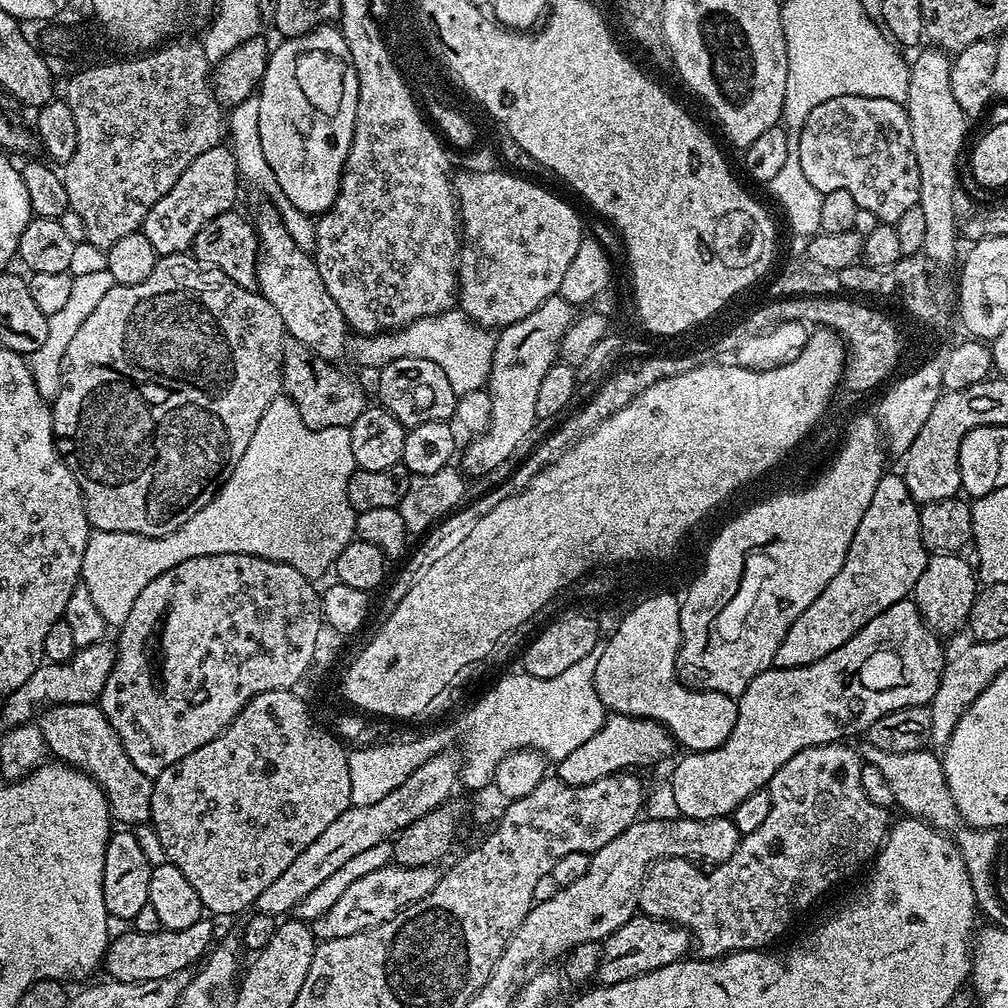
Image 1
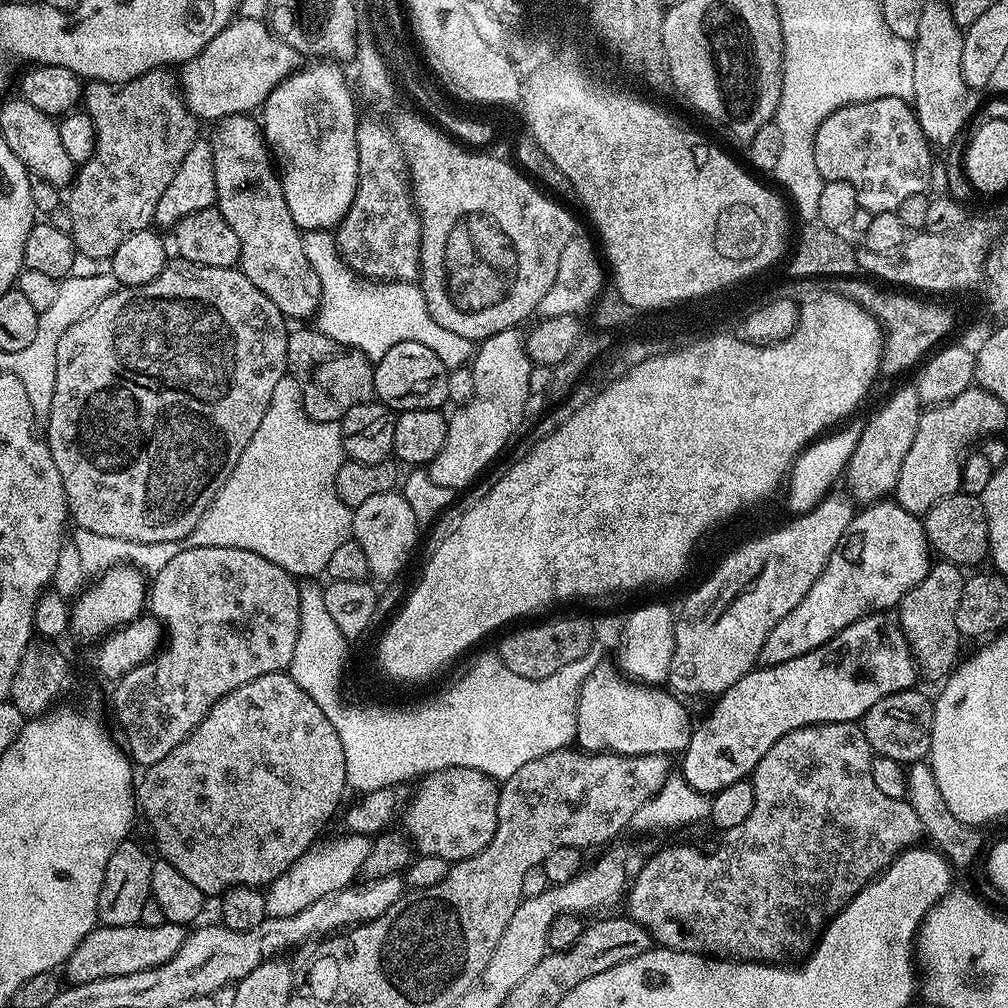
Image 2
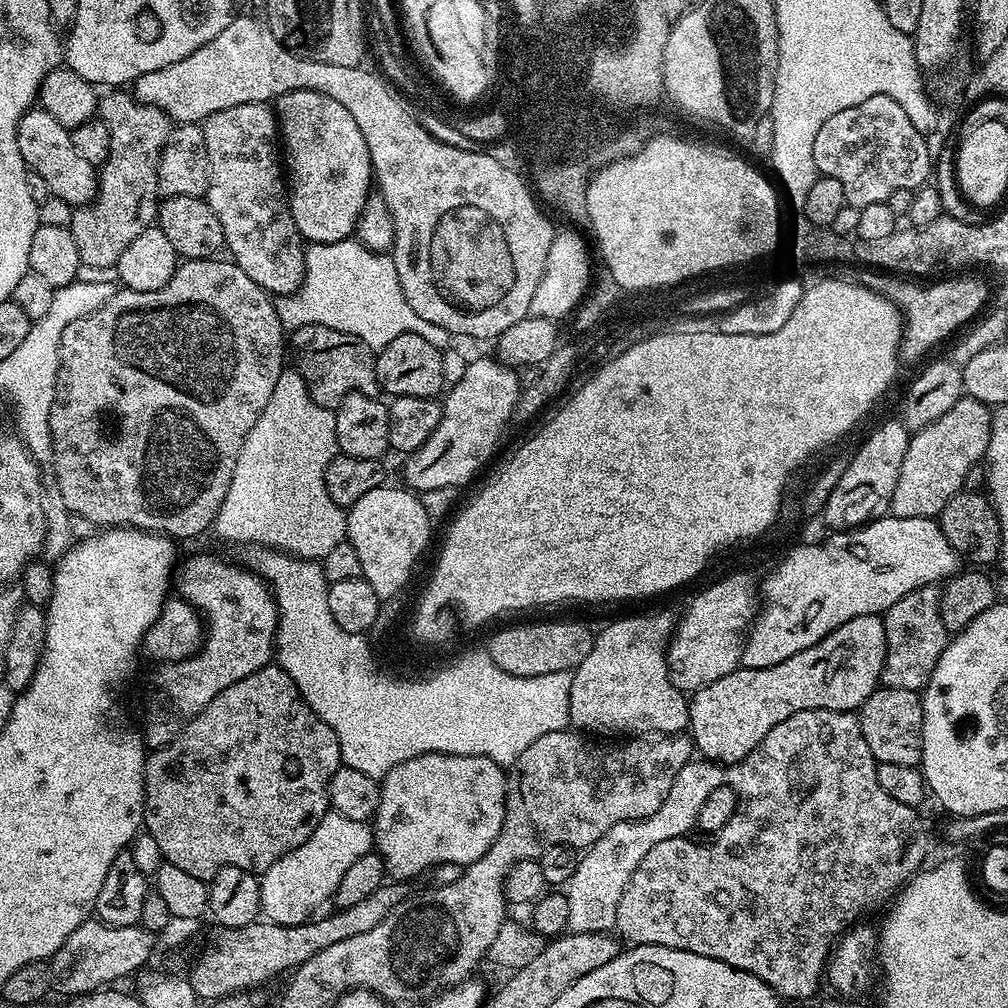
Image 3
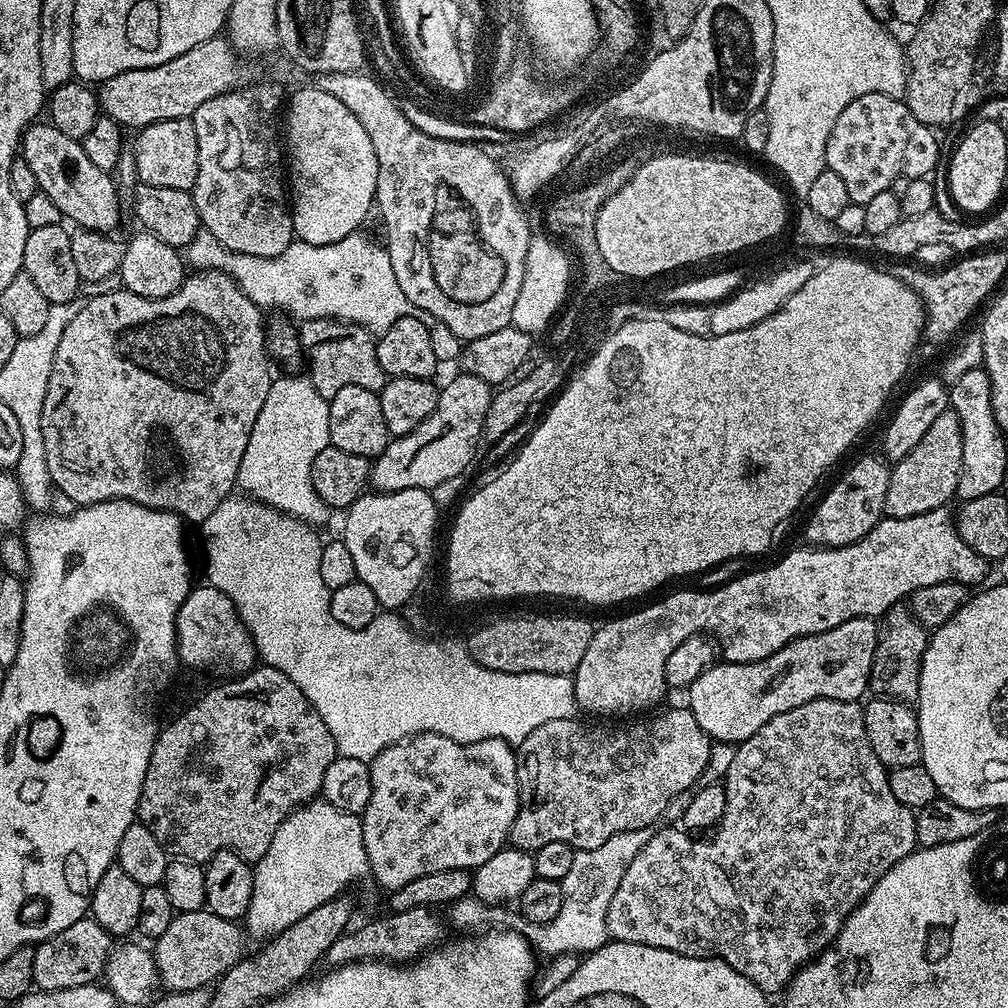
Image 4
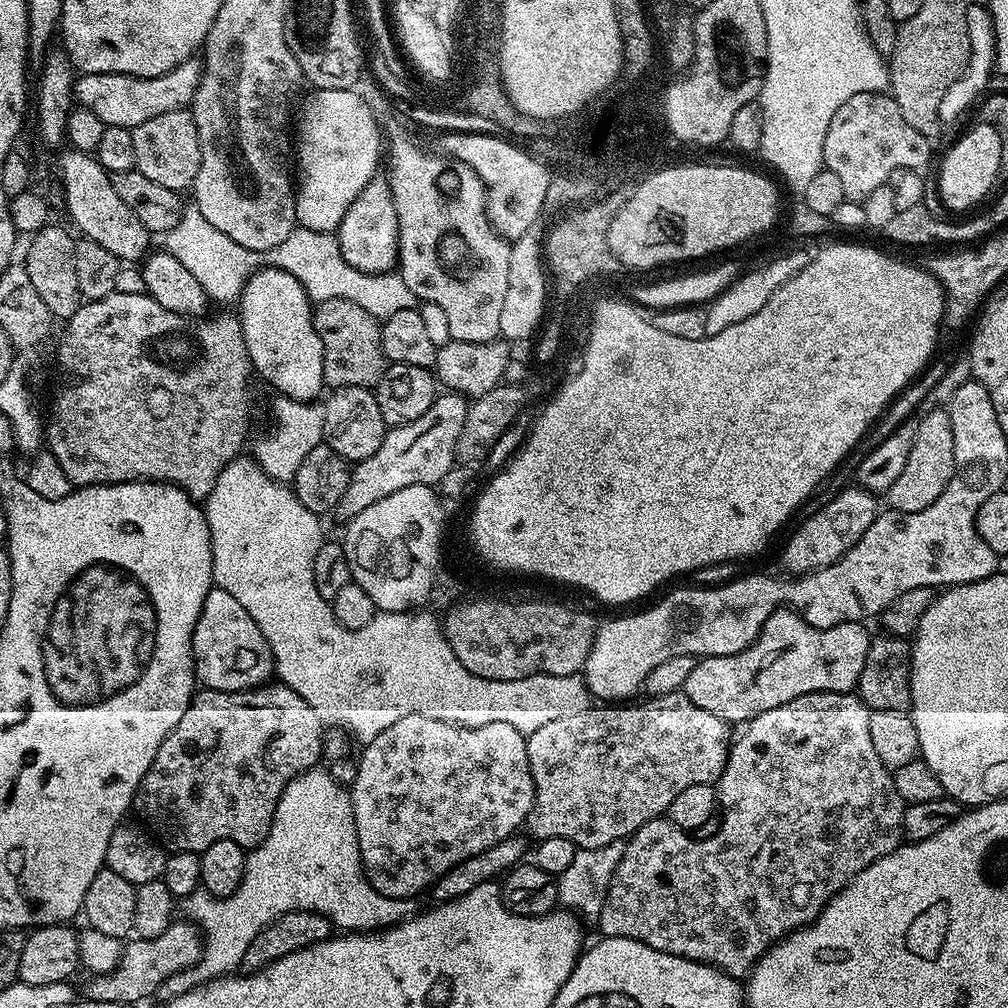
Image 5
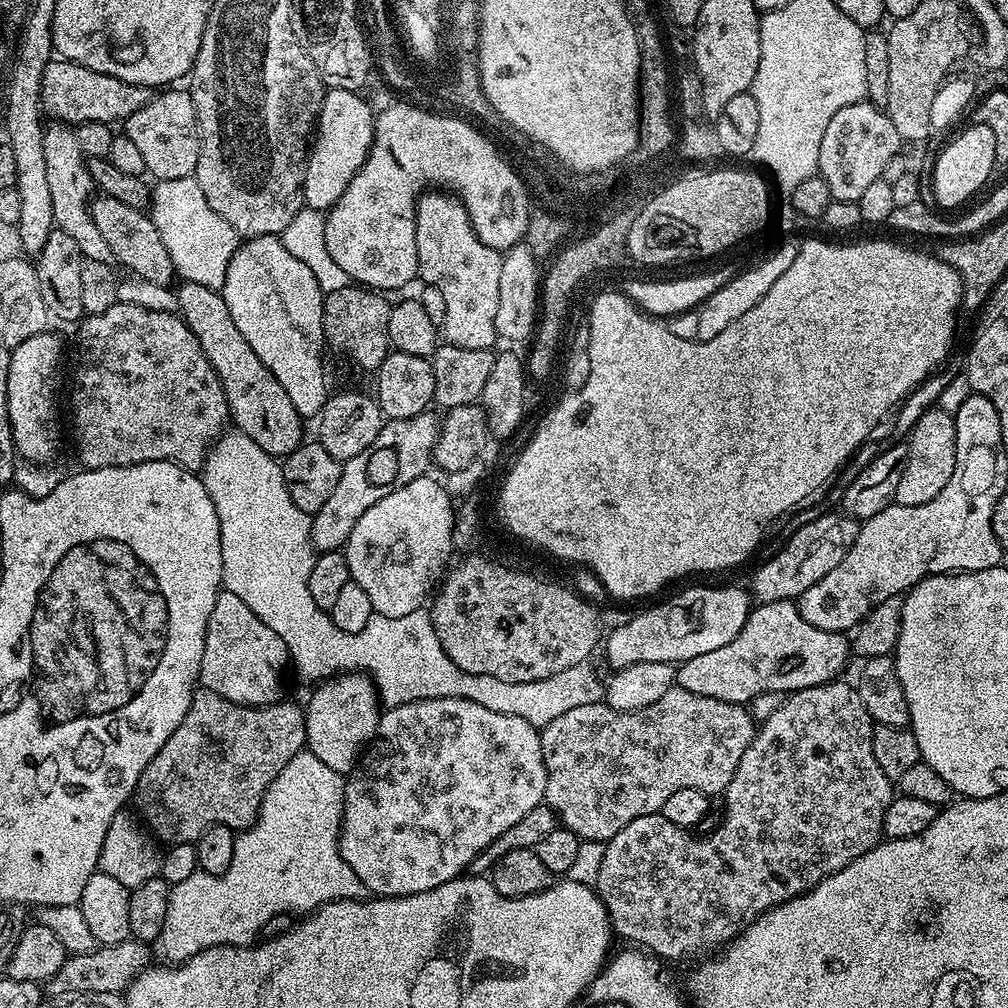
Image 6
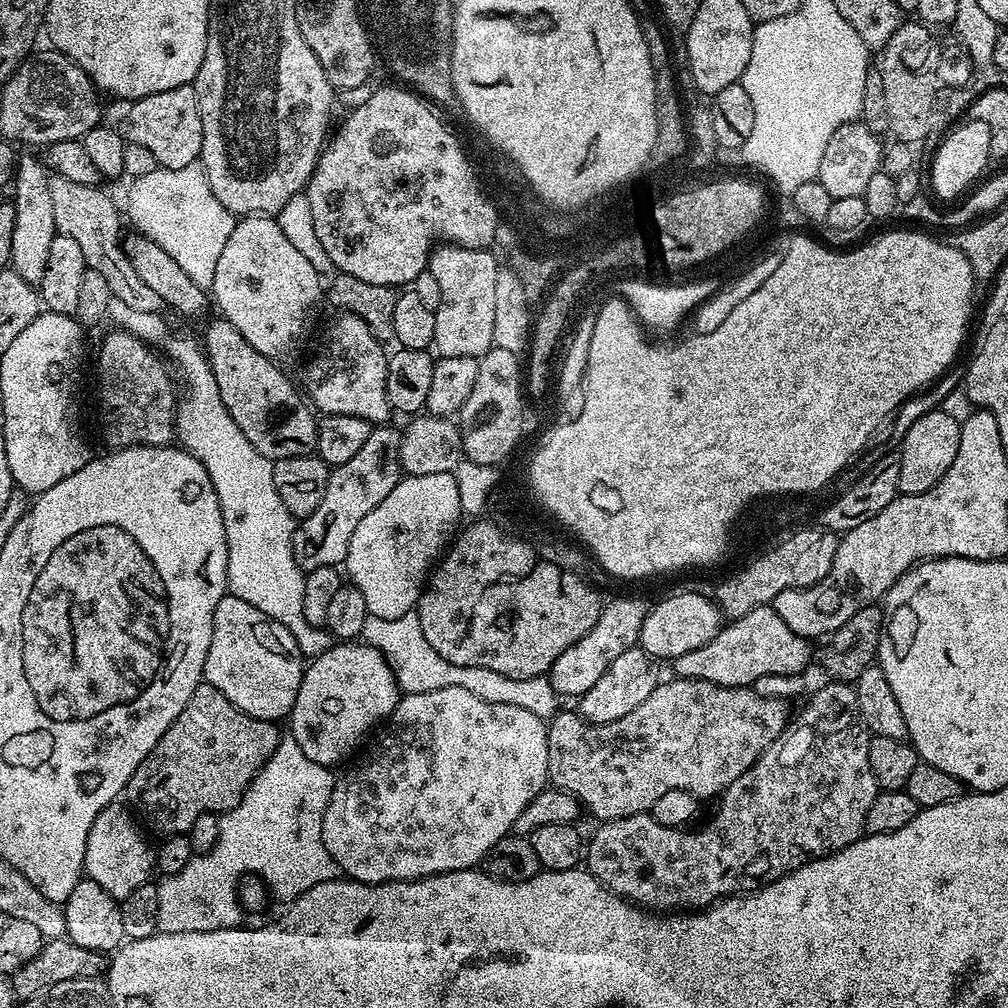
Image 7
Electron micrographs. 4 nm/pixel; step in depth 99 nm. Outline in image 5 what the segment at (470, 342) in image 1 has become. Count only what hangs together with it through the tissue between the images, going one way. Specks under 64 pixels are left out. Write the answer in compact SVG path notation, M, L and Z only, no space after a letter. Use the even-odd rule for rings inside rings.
M194 206L183 209L177 225L166 234L166 251L174 254L190 274L194 274L203 288L206 290L209 301L220 303L220 306L232 306L239 301L240 291L246 286L246 282L257 268L261 267L261 253L246 250L246 246L238 246L234 238L226 238L222 230L210 226L206 218ZM298 226L292 231L290 238L282 242L282 246L272 248L270 259L271 267L294 274L294 278L302 282L309 300L313 302L346 298L350 302L358 302L362 310L377 318L398 314L398 310L410 310L418 304L410 286L406 286L406 282L402 282L402 278L395 271L366 274L362 270L354 270L354 266L350 266L350 262L342 258L342 250L331 232L315 232Z

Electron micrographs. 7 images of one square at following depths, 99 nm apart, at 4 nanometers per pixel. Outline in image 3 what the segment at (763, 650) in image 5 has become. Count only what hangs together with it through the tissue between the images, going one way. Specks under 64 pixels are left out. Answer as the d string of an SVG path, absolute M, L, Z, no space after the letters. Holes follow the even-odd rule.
M859 616L850 618L838 630L834 630L822 642L765 668L734 669L726 678L710 682L710 686L691 693L688 706L688 728L695 751L703 759L723 766L739 765L778 726L802 710L834 710L835 712L856 712L864 705L874 689L881 687L880 675L886 662L886 630L880 616Z

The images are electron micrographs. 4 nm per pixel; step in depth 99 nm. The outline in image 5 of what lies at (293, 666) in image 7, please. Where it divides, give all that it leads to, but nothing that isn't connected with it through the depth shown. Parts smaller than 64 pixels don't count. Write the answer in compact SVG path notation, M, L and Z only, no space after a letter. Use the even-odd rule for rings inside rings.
M212 587L202 602L202 614L192 635L192 657L196 667L196 679L204 688L219 692L241 692L247 688L259 688L273 679L272 651L262 638L262 630L246 614L246 609L226 590Z

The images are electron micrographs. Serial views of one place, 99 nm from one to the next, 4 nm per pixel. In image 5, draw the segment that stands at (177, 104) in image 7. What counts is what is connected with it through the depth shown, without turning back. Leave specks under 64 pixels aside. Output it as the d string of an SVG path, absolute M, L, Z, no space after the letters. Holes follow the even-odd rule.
M179 108L158 114L158 118L150 118L150 122L142 122L142 126L132 129L132 137L135 171L179 194L191 189L200 165L198 126L191 111Z

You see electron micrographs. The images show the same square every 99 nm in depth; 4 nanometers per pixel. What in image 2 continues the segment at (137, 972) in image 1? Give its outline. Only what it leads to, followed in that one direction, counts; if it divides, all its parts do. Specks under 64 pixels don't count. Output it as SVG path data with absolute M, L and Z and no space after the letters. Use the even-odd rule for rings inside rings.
M164 923L157 928L148 928L144 924L130 926L97 926L70 954L62 972L69 976L73 985L94 982L98 979L118 978L119 975L135 974L152 967L162 966L184 945L186 928L183 924Z

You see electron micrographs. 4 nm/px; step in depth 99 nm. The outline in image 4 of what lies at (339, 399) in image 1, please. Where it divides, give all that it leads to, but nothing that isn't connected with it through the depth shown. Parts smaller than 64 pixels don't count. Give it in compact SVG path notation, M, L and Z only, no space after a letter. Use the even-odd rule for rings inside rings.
M314 318L301 320L298 324L300 347L306 353L307 375L314 390L322 394L328 401L342 390L342 386L362 386L362 390L370 390L379 394L384 389L386 379L382 366L378 366L376 357L377 337L362 326L349 324L347 320L327 320Z

